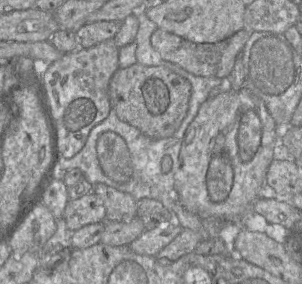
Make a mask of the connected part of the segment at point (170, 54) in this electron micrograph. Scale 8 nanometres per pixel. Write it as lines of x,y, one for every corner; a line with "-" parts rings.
156,28
150,37
150,42
163,60
176,64
193,75
225,78
232,72
236,57
242,51
249,35
250,32
241,29
220,42
194,43
160,28

